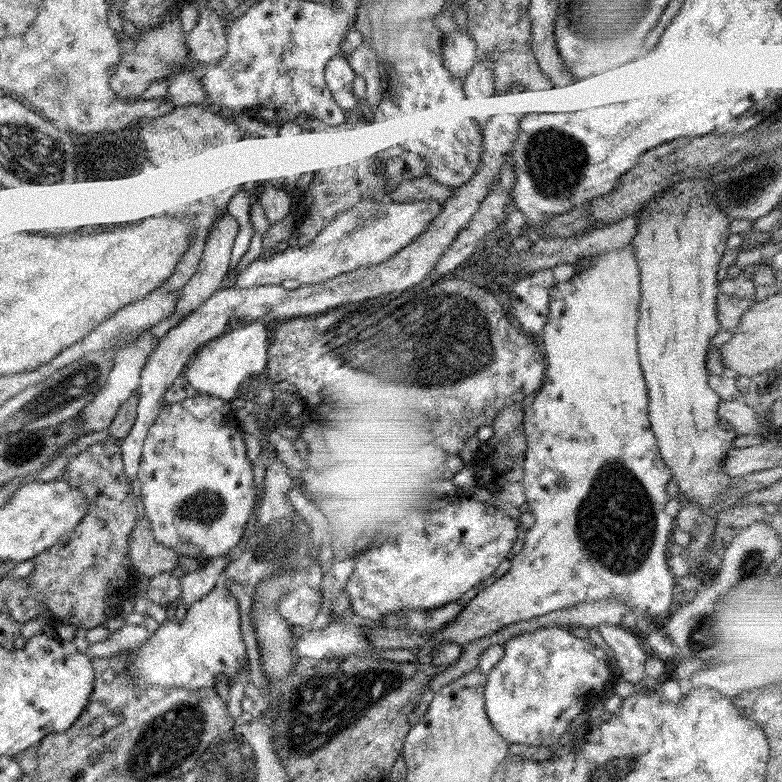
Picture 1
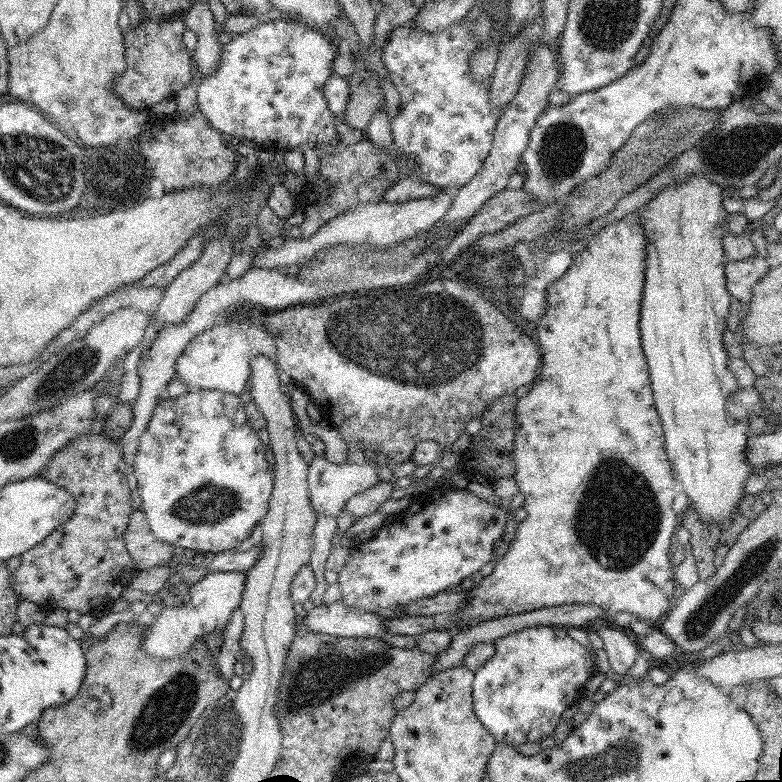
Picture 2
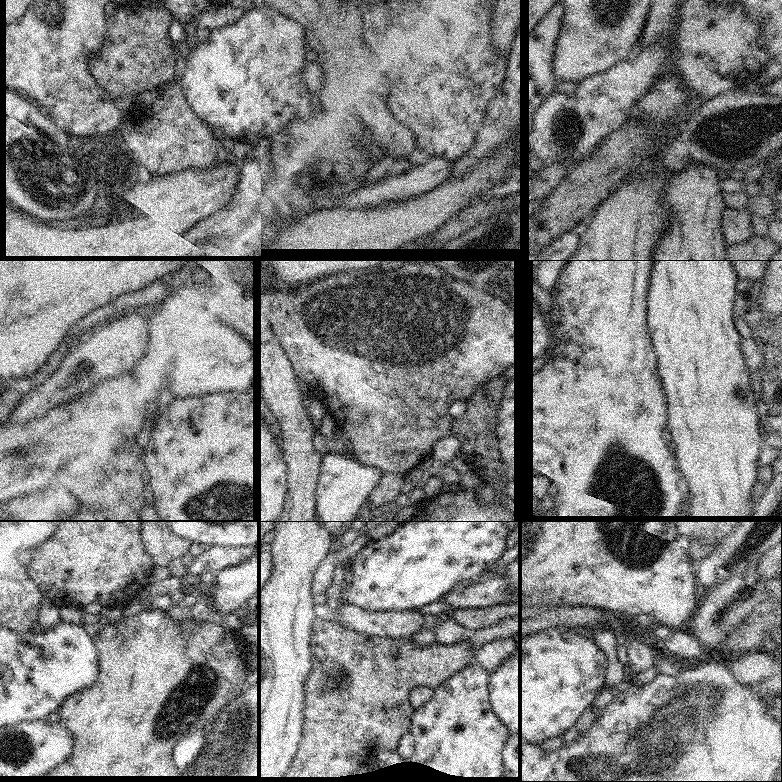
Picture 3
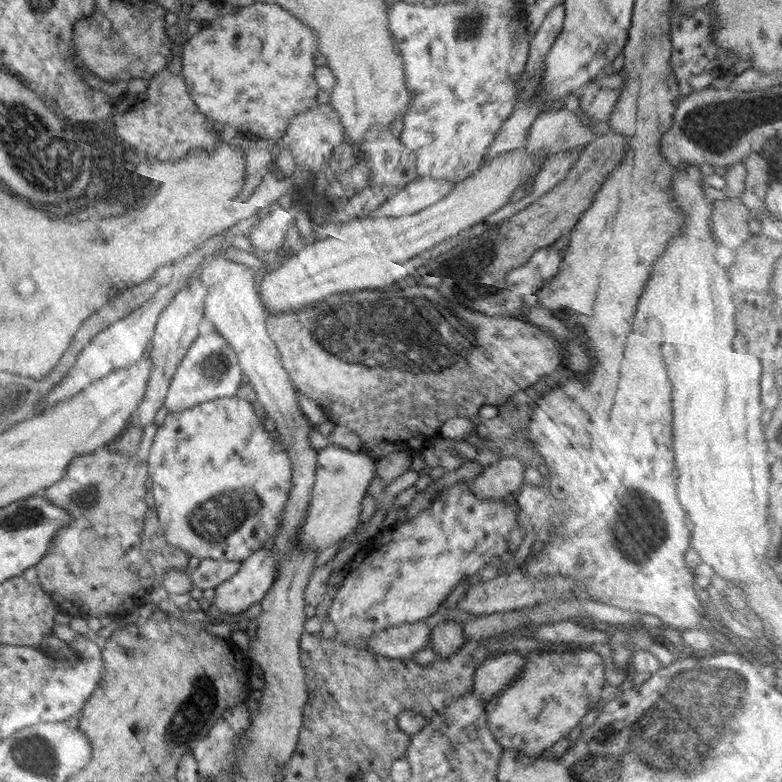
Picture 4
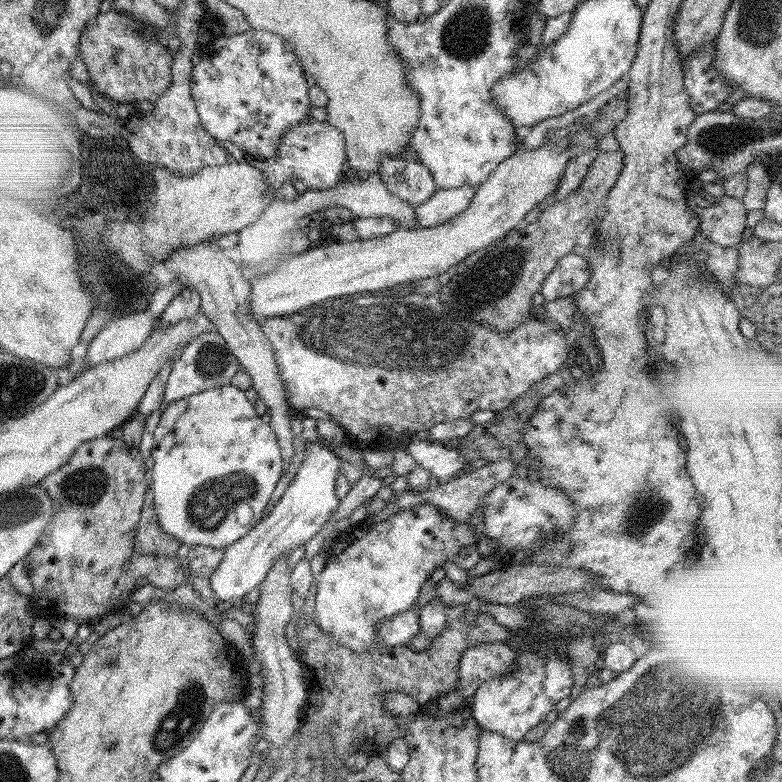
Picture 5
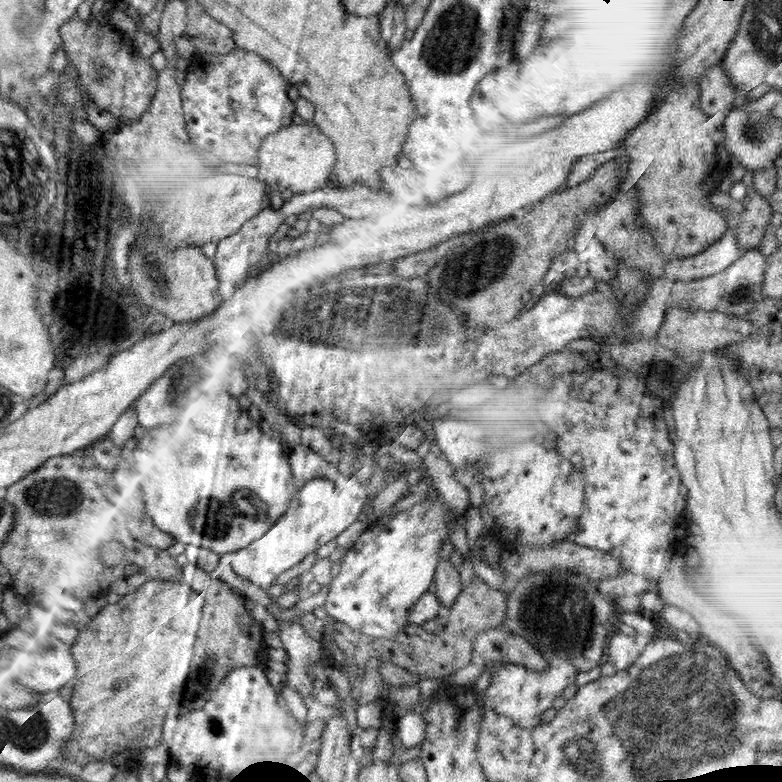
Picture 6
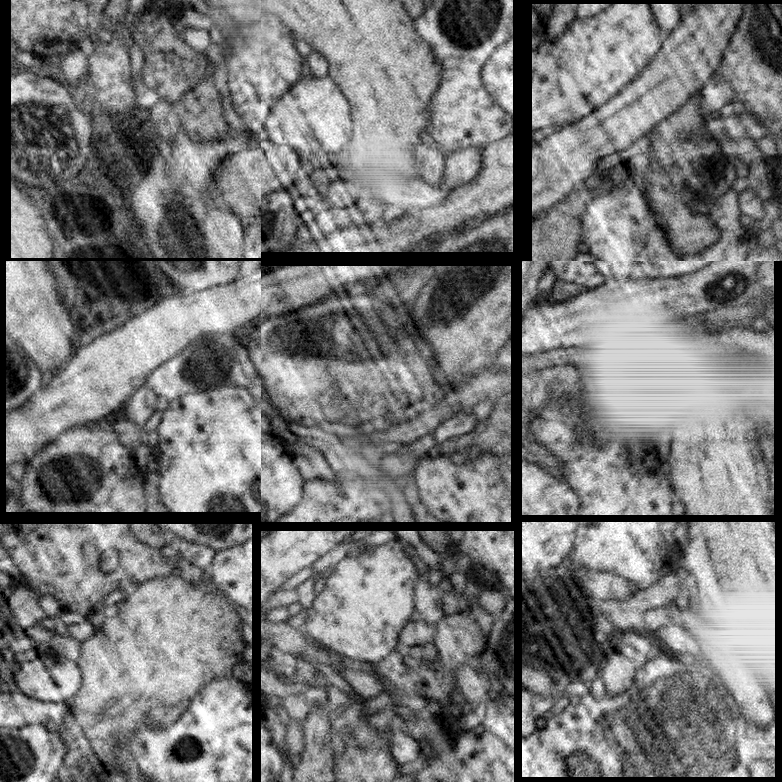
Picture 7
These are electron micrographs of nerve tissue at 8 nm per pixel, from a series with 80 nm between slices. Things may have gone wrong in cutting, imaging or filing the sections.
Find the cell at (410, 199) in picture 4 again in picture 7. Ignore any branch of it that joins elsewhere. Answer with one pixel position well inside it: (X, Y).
(462, 166)

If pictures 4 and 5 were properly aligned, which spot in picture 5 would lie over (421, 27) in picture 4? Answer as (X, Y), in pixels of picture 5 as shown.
(411, 42)

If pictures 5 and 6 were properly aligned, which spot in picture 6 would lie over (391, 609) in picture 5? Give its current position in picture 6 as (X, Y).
(406, 593)

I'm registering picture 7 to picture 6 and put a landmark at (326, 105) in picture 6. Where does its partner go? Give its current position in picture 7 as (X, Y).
(339, 65)

